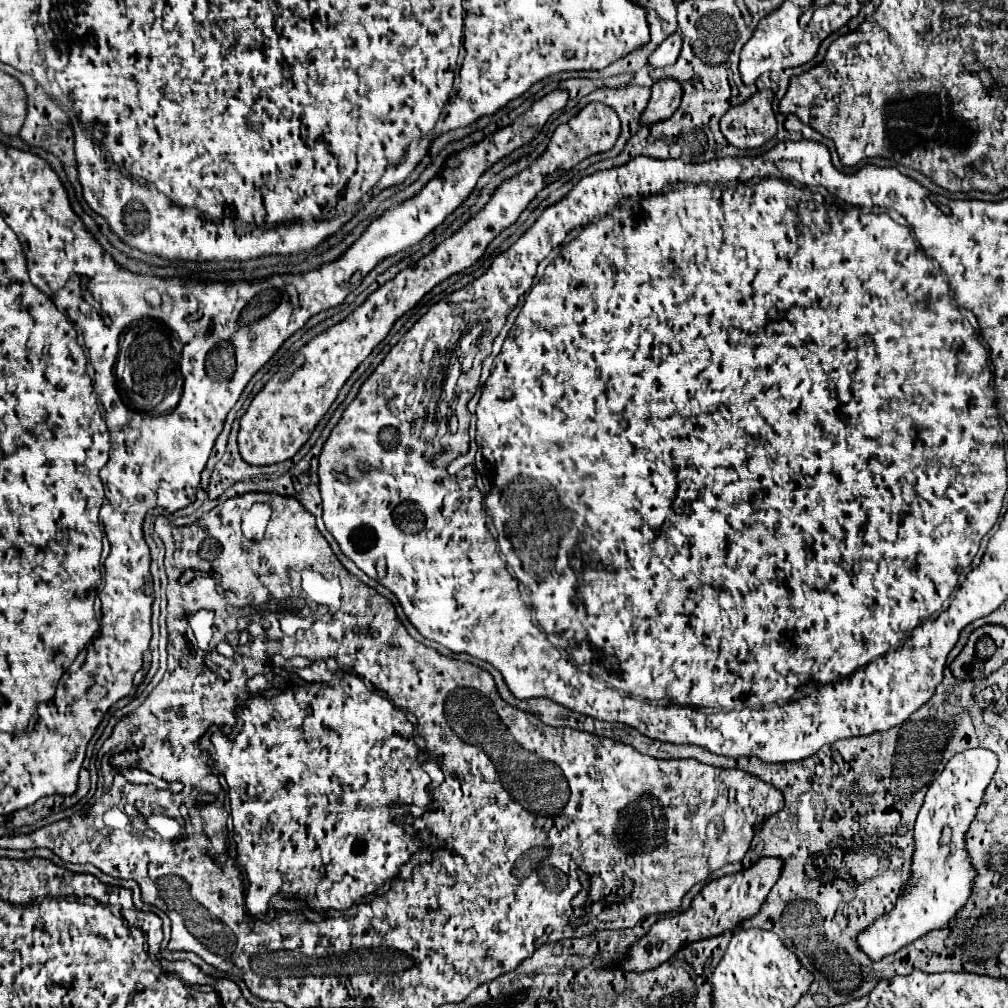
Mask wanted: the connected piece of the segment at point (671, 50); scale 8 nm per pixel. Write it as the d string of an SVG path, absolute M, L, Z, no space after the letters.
M678 32L672 34L672 36L668 36L668 38L652 52L652 56L648 58L648 66L652 66L652 68L664 68L664 66L674 64L676 58L678 58L680 46L682 46L682 38L680 38Z

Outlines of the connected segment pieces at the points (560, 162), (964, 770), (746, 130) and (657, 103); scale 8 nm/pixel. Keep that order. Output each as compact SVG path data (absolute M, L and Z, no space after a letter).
M600 102L584 106L576 116L572 116L566 124L560 124L554 130L546 152L530 168L510 180L504 180L498 186L498 190L492 194L490 202L480 214L466 222L456 234L438 244L428 256L420 258L416 266L402 270L396 278L388 280L384 286L372 292L366 302L358 306L346 320L302 346L292 356L292 360L284 364L272 376L272 380L254 396L246 414L242 416L238 432L238 448L242 458L254 466L268 466L290 460L310 438L312 430L328 412L330 404L336 400L340 388L350 378L350 374L372 352L372 348L386 338L392 324L410 308L414 308L436 284L440 284L452 274L474 266L482 258L486 246L504 228L512 226L518 220L522 210L536 198L536 194L544 186L558 180L584 158L610 150L618 138L618 132L620 120L610 106Z
M974 748L956 754L946 764L944 772L932 782L916 818L914 854L910 866L912 876L904 884L894 908L888 914L878 916L856 938L860 952L864 952L870 960L880 960L888 954L894 954L934 928L948 928L950 920L968 902L974 890L976 868L972 866L966 848L966 832L982 804L984 790L990 784L996 768L998 760L992 750Z
M760 90L740 106L730 108L720 130L736 148L758 148L776 136L776 116L772 112L772 90Z
M674 80L654 82L650 102L648 102L644 116L642 116L642 124L652 124L658 120L670 118L672 116L672 102L674 102L674 110L676 110L680 104L680 96L682 96L682 88L678 82L674 82Z

